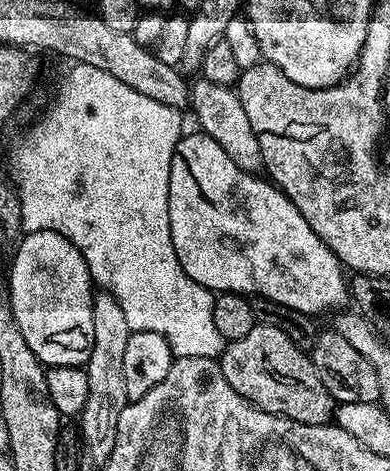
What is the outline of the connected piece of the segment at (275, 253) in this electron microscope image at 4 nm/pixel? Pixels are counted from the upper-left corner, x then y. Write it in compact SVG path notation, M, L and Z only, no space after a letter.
M186 133L178 140L168 181L168 221L172 245L184 273L209 291L247 297L259 295L268 301L276 301L276 305L288 305L288 309L296 309L311 317L345 308L348 278L341 261L328 245L324 245L312 225L304 221L300 209L292 205L289 197L265 178L258 178L262 177L240 169L240 165L236 165L236 161L212 141L212 137Z

